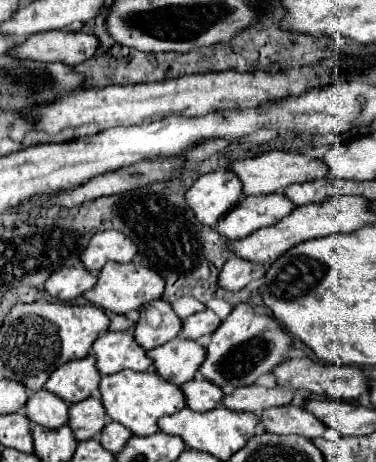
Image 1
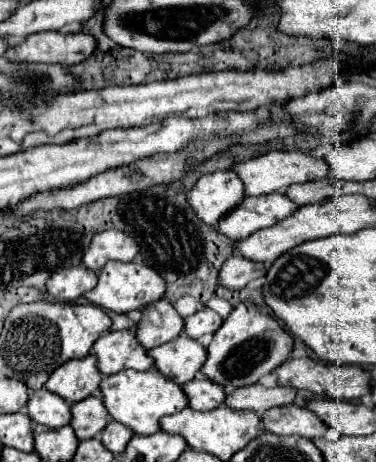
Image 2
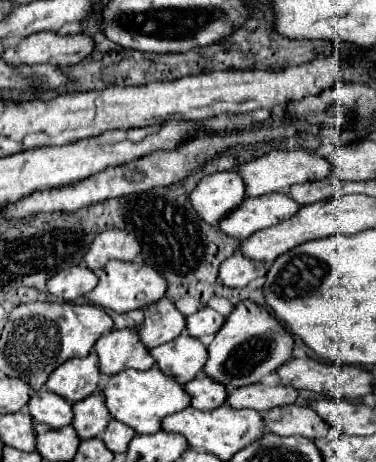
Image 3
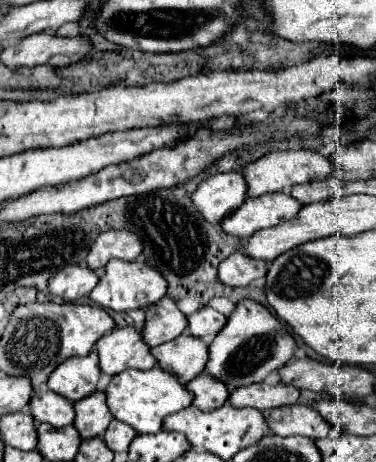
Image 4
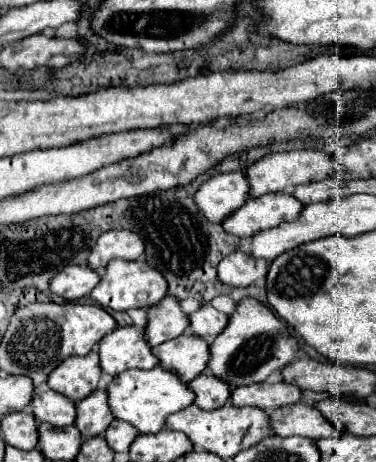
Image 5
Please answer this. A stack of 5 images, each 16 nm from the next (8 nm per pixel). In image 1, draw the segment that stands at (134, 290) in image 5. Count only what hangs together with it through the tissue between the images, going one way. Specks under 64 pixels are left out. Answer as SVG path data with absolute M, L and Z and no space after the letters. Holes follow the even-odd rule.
M108 262L102 270L100 270L100 276L98 276L98 282L94 288L90 288L88 292L84 292L82 296L102 308L102 310L110 310L110 312L116 312L116 314L124 314L124 312L130 312L130 310L140 310L144 304L152 302L152 300L158 300L164 292L164 280L152 272L150 268L144 268L142 264L112 264Z

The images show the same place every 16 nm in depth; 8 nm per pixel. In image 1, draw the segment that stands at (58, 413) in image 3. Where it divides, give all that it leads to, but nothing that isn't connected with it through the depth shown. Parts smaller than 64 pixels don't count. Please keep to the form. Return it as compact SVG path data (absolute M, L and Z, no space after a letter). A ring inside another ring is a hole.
M44 388L40 392L28 394L24 414L30 422L36 422L50 430L56 430L68 422L68 406L64 404L64 400Z

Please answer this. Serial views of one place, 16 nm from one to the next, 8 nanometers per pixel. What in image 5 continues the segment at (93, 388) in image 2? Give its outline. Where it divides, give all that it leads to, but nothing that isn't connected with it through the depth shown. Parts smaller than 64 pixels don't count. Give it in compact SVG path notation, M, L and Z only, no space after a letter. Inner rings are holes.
M94 348L88 356L70 356L60 366L56 366L48 376L48 386L54 392L80 402L96 390L100 374L102 370L98 364L98 352Z

